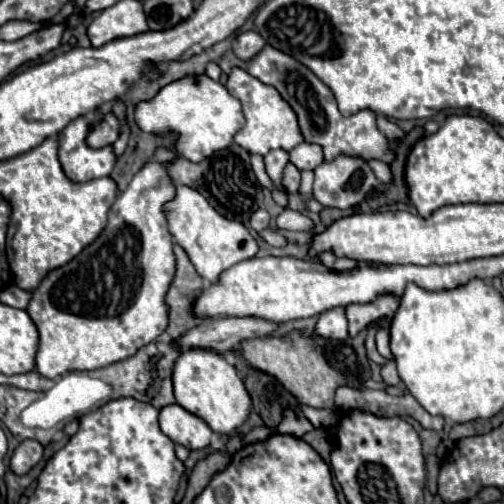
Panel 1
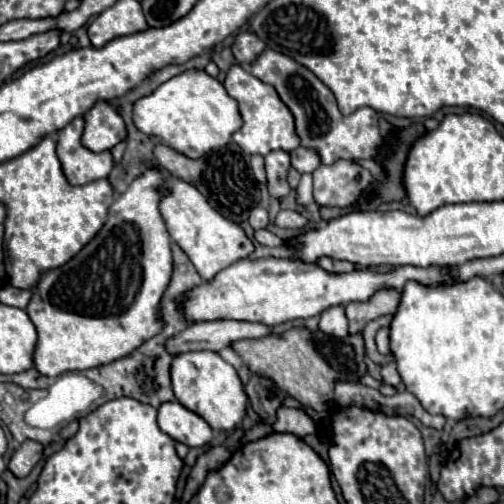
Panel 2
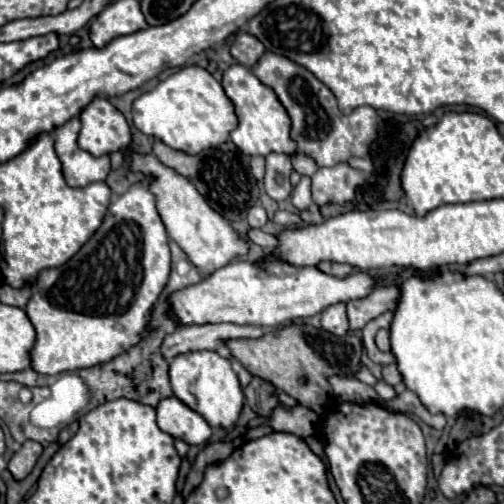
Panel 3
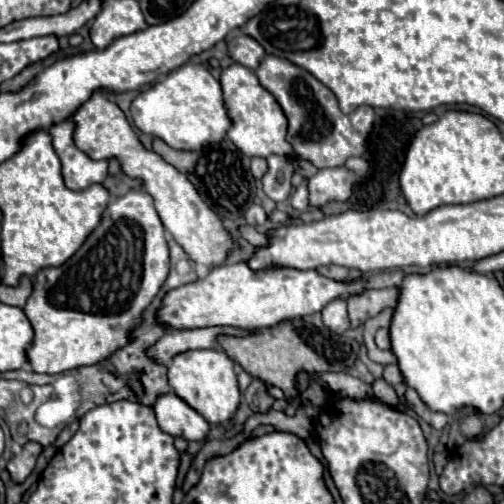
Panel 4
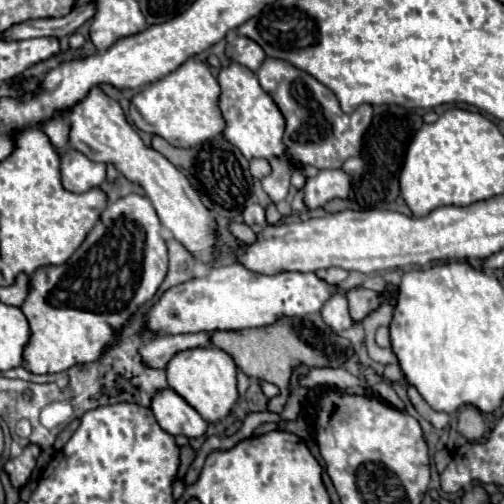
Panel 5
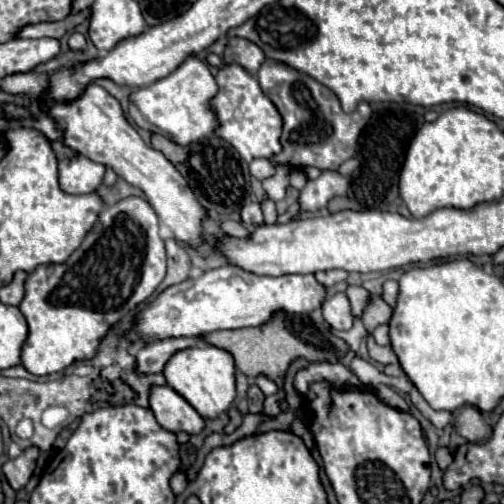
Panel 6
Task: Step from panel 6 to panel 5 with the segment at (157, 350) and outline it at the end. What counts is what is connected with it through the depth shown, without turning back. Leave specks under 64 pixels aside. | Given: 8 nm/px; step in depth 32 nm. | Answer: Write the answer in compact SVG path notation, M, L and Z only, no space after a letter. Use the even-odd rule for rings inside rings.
M198 332L198 334L178 334L178 336L158 336L146 344L140 346L140 358L142 364L148 368L166 368L170 358L176 352L182 352L186 348L196 346L210 346L210 334Z

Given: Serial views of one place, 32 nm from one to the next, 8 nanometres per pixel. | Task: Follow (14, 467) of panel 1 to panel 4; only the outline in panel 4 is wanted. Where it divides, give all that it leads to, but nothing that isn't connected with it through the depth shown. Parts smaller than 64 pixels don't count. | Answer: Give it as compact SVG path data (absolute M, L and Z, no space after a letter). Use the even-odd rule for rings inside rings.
M28 442L24 448L22 448L22 454L14 456L8 464L6 464L6 470L10 472L10 478L14 484L22 484L30 472L34 470L34 464L36 464L36 458L38 454L42 452L42 446L36 444L36 442Z

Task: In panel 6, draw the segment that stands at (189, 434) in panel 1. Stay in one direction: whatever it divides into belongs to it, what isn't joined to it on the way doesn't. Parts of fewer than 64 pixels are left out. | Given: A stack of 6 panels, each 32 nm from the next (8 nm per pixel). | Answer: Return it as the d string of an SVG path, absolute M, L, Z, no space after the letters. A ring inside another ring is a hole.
M158 386L150 392L150 410L154 412L160 426L170 432L186 430L198 434L204 428L202 416L170 386Z

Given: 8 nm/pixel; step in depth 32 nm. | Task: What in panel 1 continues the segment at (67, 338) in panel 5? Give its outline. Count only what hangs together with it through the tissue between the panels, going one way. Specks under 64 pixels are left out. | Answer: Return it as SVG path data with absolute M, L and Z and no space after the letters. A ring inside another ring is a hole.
M148 162L136 176L134 180L130 182L130 186L118 194L116 202L112 204L110 212L108 212L108 224L106 228L100 232L100 236L90 244L86 246L74 260L70 260L68 264L56 268L50 272L50 280L46 280L42 286L38 286L32 294L32 300L26 308L28 316L32 318L32 322L36 324L38 328L38 334L40 334L40 342L38 342L38 352L36 352L36 370L46 376L46 378L58 378L66 372L72 372L72 370L96 370L96 368L102 368L102 366L108 366L112 362L118 362L118 360L124 360L128 356L132 356L140 346L152 342L158 334L164 332L166 324L168 324L168 308L164 304L164 296L166 296L166 290L174 278L174 270L176 270L176 260L174 260L174 252L172 252L172 236L168 232L168 224L166 224L166 218L164 218L164 212L162 212L162 206L164 202L172 200L174 198L174 184L166 172L166 166L164 164L158 164L158 162Z

